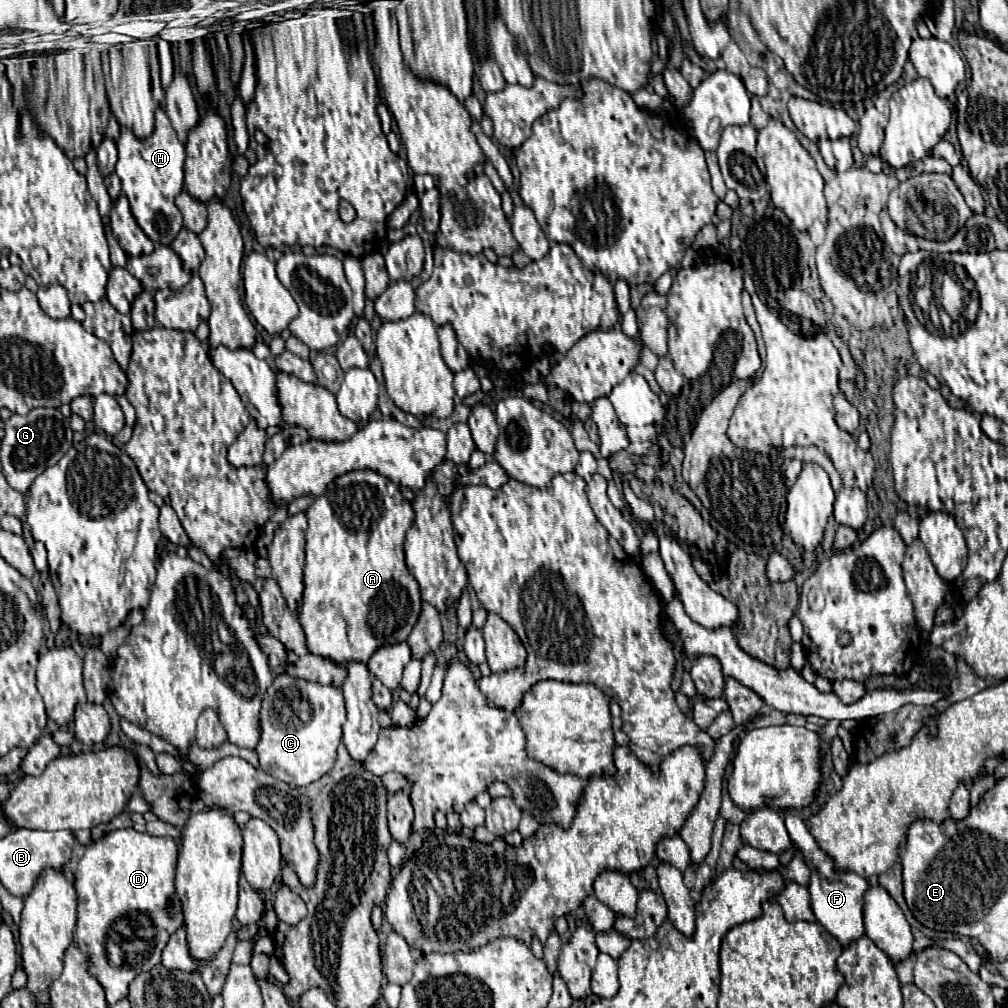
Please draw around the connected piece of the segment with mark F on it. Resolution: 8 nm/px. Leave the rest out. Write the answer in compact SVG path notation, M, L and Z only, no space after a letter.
M785 815L785 827L789 831L791 841L803 851L805 863L813 869L811 883L809 883L809 893L811 893L811 907L817 917L817 921L841 943L841 947L847 947L849 943L855 943L859 937L865 935L865 923L863 923L863 903L865 903L865 893L869 891L871 883L869 879L847 871L847 873L837 873L833 869L833 863L827 859L827 855L817 847L815 839L807 831L803 819L795 815Z

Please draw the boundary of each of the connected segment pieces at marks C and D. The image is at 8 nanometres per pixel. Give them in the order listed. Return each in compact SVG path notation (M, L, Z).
M279 675L265 693L259 717L261 743L255 751L261 771L301 787L321 779L333 767L345 723L345 697L341 689Z
M117 829L103 839L89 843L75 871L77 889L77 931L75 939L81 951L91 957L91 971L107 991L107 1003L113 1005L127 997L129 983L141 973L151 971L159 961L169 937L183 925L181 901L175 893L177 843L173 837L155 837L131 829Z

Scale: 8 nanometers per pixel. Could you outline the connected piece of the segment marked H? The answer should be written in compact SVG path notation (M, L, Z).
M159 107L155 113L155 131L147 139L137 139L129 129L121 129L121 137L117 141L119 159L115 165L115 173L121 179L122 192L131 203L131 211L143 229L143 233L161 245L171 245L177 233L183 229L183 217L175 207L175 197L183 189L183 163L185 163L185 147L177 139L165 111Z

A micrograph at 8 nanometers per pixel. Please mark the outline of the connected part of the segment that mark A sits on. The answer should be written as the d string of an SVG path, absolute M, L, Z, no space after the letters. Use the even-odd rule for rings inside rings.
M369 469L349 471L337 477L327 485L323 495L315 497L307 509L309 527L305 531L305 591L297 609L299 623L307 637L309 653L331 659L339 665L347 665L349 661L367 663L383 643L393 645L407 639L421 611L419 585L415 585L413 575L407 571L403 551L405 533L411 527L413 517L413 507L401 495L397 485Z

